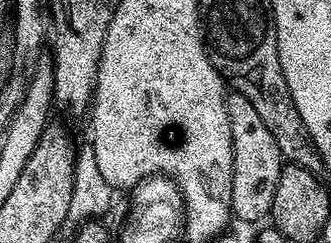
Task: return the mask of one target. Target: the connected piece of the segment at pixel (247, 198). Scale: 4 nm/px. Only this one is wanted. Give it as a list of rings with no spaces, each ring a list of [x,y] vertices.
[[[226,93],[225,103],[233,141],[232,217],[236,221],[238,218],[241,222],[257,222],[260,218],[268,219],[275,200],[275,188],[279,188],[279,176],[283,165],[279,144],[275,136],[271,136],[267,124],[263,124],[259,111],[242,94]]]

